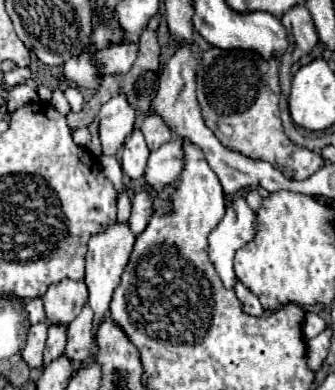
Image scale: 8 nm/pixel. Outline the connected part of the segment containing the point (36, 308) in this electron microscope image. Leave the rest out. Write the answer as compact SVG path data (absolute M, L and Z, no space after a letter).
M32 298L24 304L26 312L28 312L28 320L30 324L38 324L38 322L46 322L46 314L44 314L44 304L42 298Z

